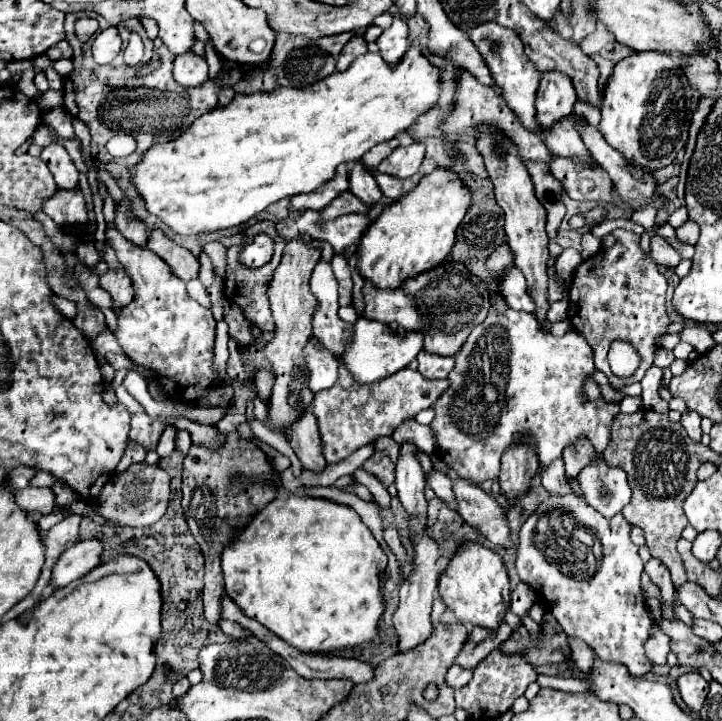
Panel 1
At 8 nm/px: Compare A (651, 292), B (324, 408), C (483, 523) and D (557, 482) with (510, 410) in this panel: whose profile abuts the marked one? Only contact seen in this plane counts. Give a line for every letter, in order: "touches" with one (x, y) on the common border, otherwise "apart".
A: touches (588, 343)
B: touches (441, 393)
C: touches (470, 479)
D: touches (551, 461)

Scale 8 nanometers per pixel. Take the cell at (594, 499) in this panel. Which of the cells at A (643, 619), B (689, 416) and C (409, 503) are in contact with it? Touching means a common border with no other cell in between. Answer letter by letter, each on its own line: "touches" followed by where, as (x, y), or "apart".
A: touches (597, 510)
B: apart
C: apart

